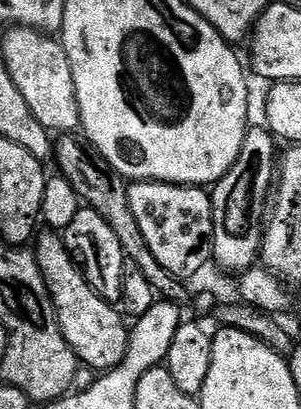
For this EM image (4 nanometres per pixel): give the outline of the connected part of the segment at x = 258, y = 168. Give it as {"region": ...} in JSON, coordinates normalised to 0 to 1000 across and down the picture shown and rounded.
{"region":[[[824,313],[781,403],[704,455],[704,626],[744,665],[797,667],[824,660],[864,621],[870,535],[917,430],[914,355],[917,337],[884,313]]]}

